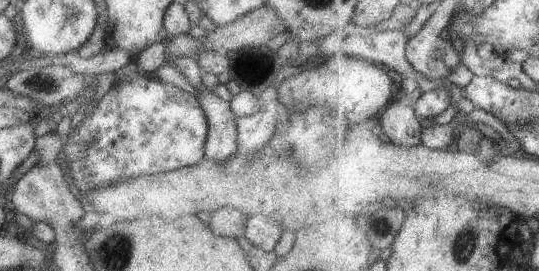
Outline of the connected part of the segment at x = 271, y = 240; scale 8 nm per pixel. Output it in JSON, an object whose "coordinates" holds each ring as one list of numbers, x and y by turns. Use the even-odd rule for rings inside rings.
{"coordinates":[[253,215,247,219,245,234,243,235,260,249,271,252,275,250,283,231,283,226,275,220,271,220,271,217]]}

